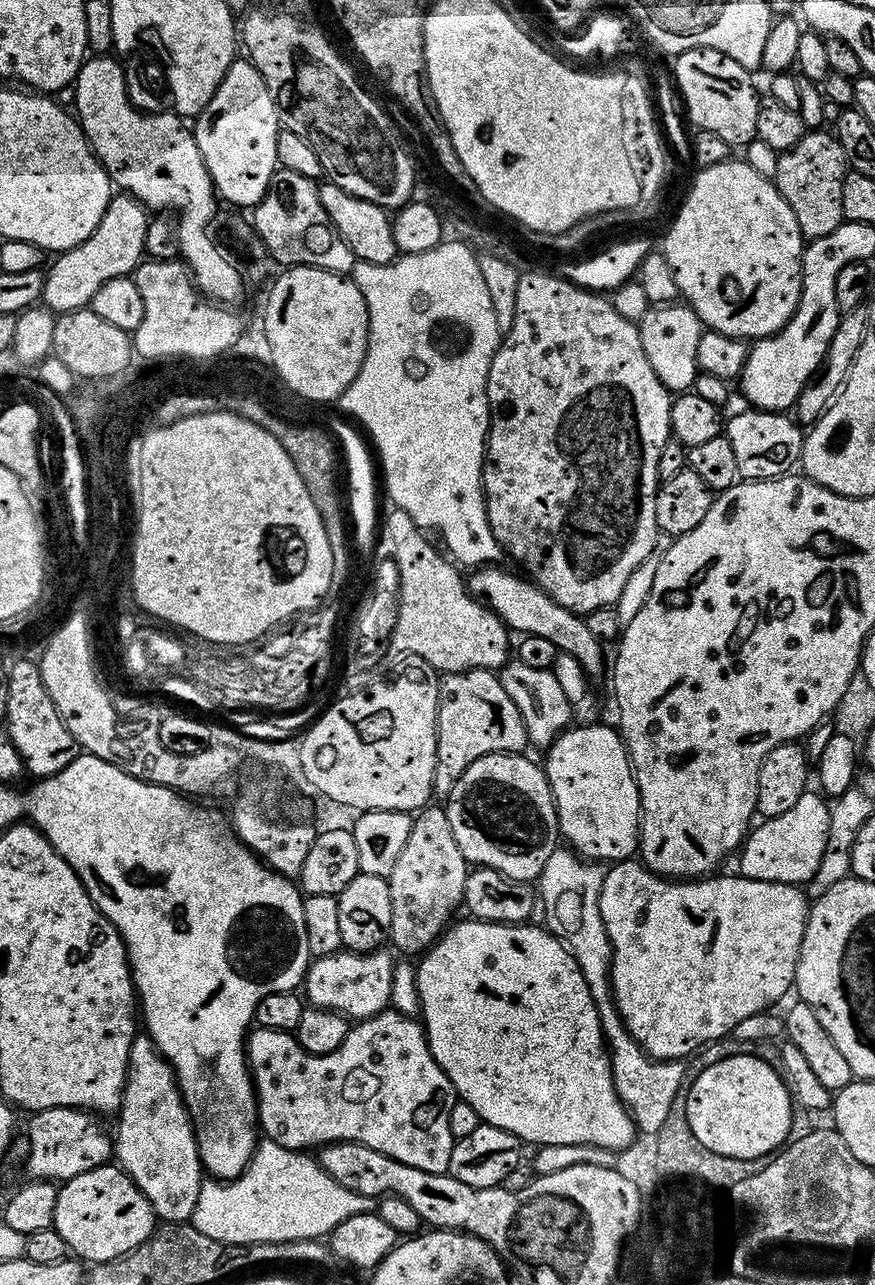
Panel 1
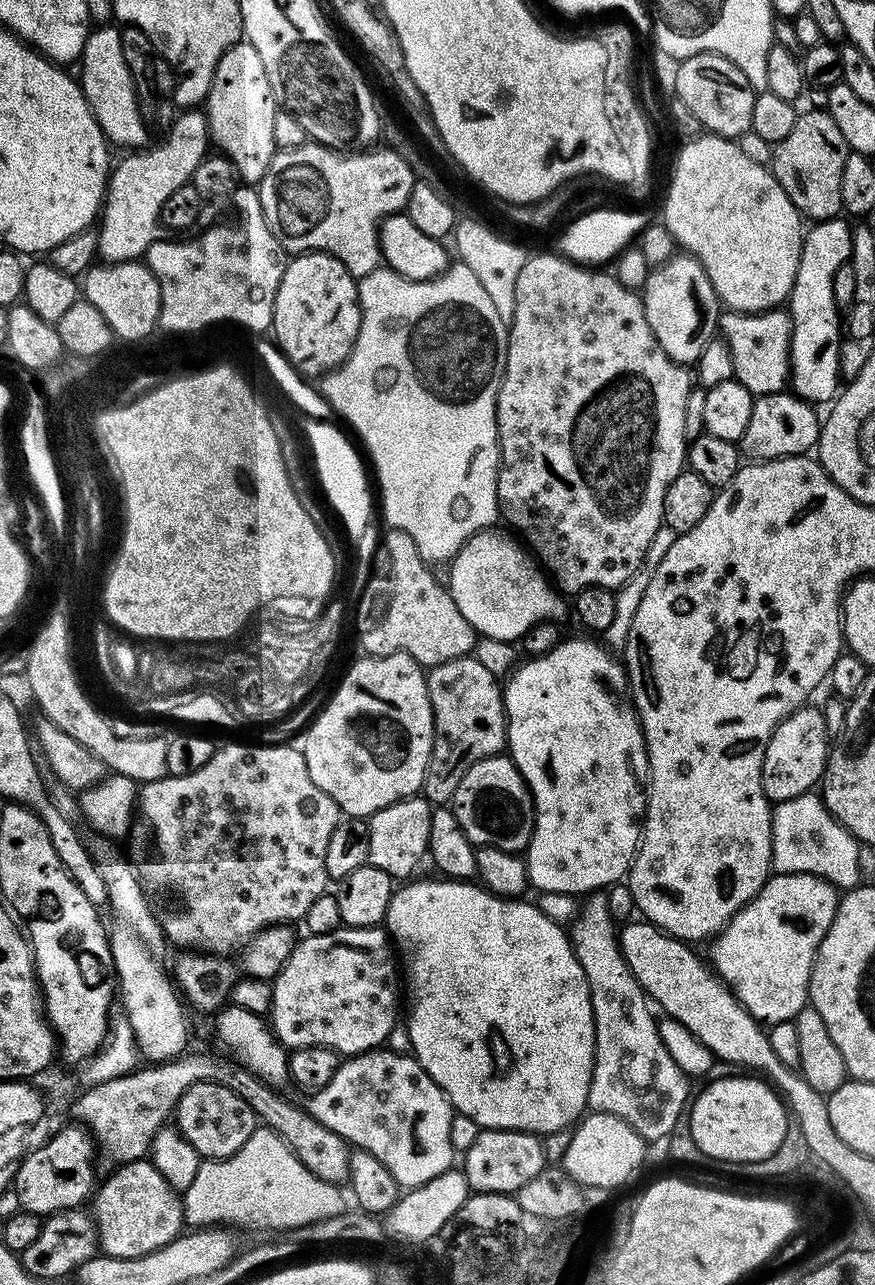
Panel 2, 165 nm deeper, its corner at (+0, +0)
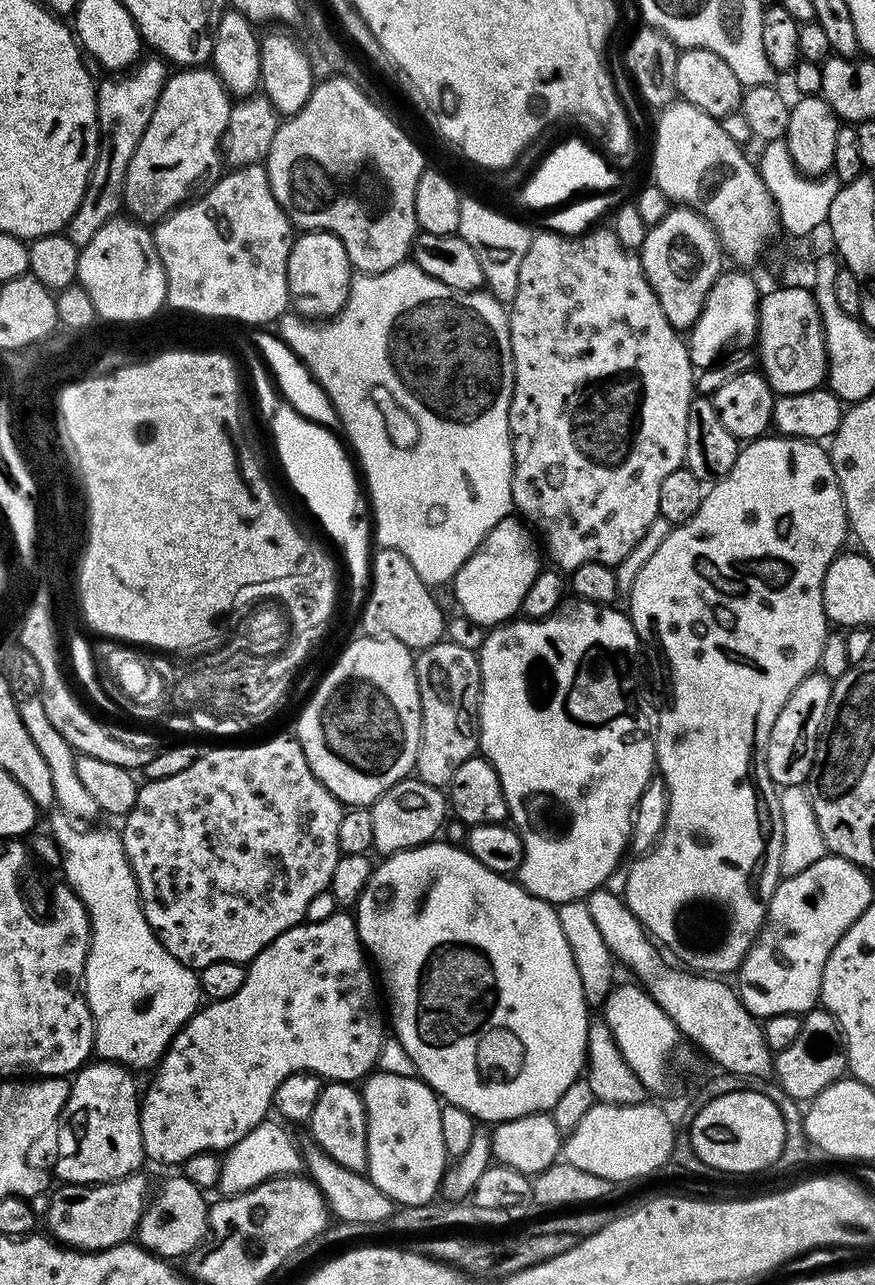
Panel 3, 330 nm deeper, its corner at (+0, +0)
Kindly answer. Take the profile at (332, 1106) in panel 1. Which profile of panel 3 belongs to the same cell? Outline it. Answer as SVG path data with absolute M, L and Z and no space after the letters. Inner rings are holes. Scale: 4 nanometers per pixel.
M379 1070L373 1071L363 1081L362 1095L368 1119L368 1179L396 1206L409 1208L433 1203L441 1191L450 1160L442 1140L441 1097L419 1075L403 1076Z

